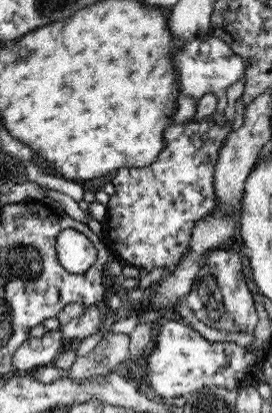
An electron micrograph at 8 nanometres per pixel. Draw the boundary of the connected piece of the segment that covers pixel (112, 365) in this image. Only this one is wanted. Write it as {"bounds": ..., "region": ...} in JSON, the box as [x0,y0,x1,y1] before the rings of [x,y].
{"bounds":[67,334,130,380],"region":[[[111,334],[101,340],[87,355],[79,356],[67,369],[67,376],[75,380],[104,376],[117,369],[118,360],[129,357],[130,340],[127,334]]]}

